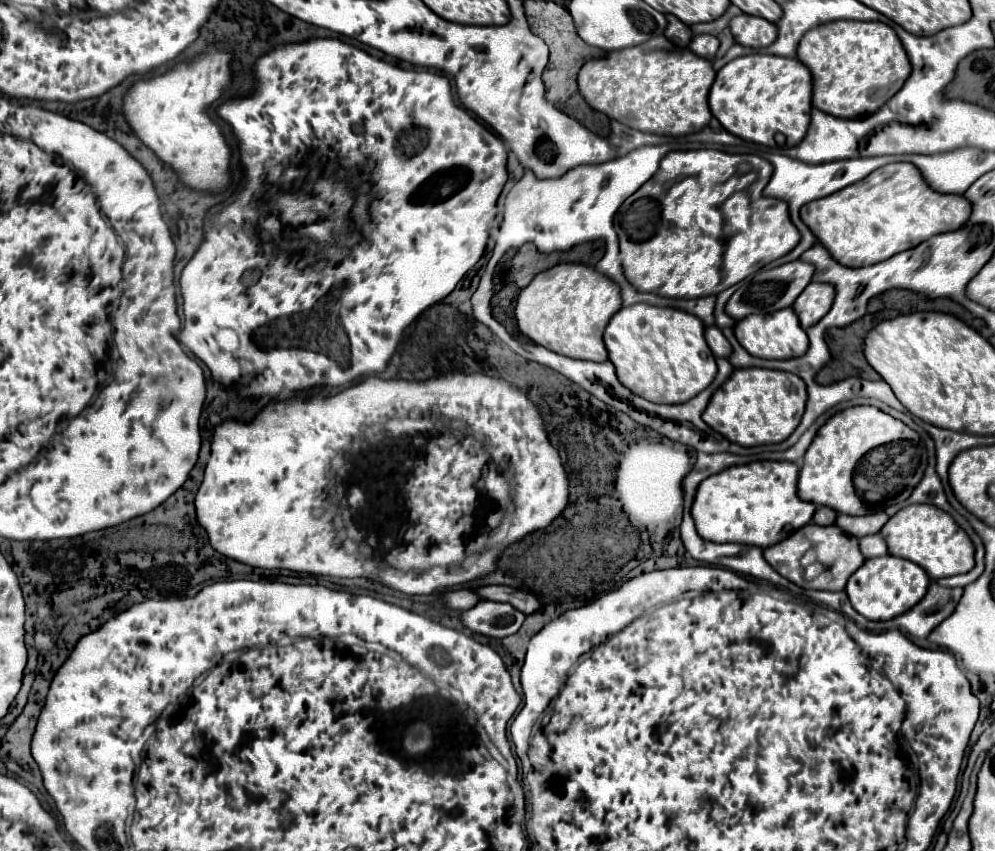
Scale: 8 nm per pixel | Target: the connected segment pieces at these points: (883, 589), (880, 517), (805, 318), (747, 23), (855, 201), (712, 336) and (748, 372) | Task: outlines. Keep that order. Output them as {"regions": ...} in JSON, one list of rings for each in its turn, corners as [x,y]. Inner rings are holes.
{"regions":[[[[884,555],[864,561],[864,565],[856,569],[848,579],[846,593],[852,607],[860,615],[864,615],[870,621],[888,621],[914,607],[922,599],[922,595],[926,595],[928,585],[930,585],[930,577],[922,567],[918,567],[908,559]]],[[[876,511],[870,515],[862,515],[862,517],[852,517],[852,515],[838,515],[836,525],[840,529],[844,529],[848,535],[854,537],[866,537],[872,533],[880,533],[880,529],[884,527],[884,523],[888,521],[888,515],[884,511]]],[[[810,283],[802,295],[794,301],[792,309],[800,319],[804,329],[818,323],[832,307],[834,301],[834,287],[828,283]]],[[[738,15],[730,21],[730,29],[732,29],[732,35],[736,39],[736,43],[744,45],[744,47],[754,47],[754,49],[760,49],[760,47],[768,47],[770,43],[774,43],[776,39],[776,25],[762,19],[762,17],[754,17],[754,15]]],[[[890,163],[870,173],[864,179],[864,183],[858,181],[842,191],[836,191],[834,195],[804,205],[800,217],[838,263],[846,267],[866,267],[886,261],[888,257],[902,253],[906,249],[912,249],[936,233],[960,229],[970,219],[970,213],[972,213],[972,203],[964,195],[942,195],[922,179],[922,173],[914,165]]],[[[718,327],[706,329],[706,341],[708,341],[708,345],[710,345],[710,349],[716,357],[728,357],[730,351],[732,351],[728,339],[722,335],[722,331]]],[[[734,369],[730,379],[712,395],[702,419],[730,443],[742,447],[782,443],[800,423],[806,407],[806,383],[794,373],[772,369]]]]}

